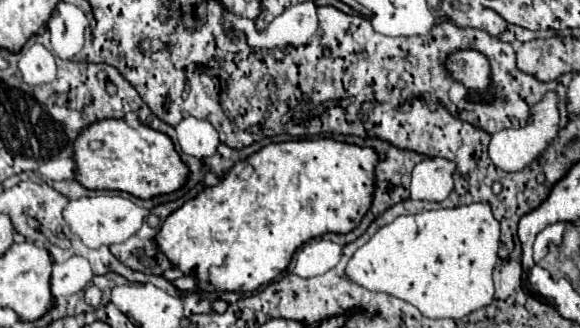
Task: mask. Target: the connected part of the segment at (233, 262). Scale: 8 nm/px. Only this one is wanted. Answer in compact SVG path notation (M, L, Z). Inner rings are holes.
M302 139L302 141L286 141L286 143L270 143L262 147L258 153L250 155L246 161L240 161L232 167L232 171L224 177L222 185L218 187L206 187L196 199L184 203L166 223L162 225L162 231L158 233L158 247L162 247L162 253L172 261L174 267L178 267L184 275L192 275L198 279L202 291L254 291L260 285L270 283L276 279L290 263L294 251L306 243L308 239L314 239L324 233L350 233L358 227L358 223L364 219L364 215L372 207L374 191L376 191L376 165L378 165L378 153L372 147L358 147L354 143L346 141L334 141L334 139Z

